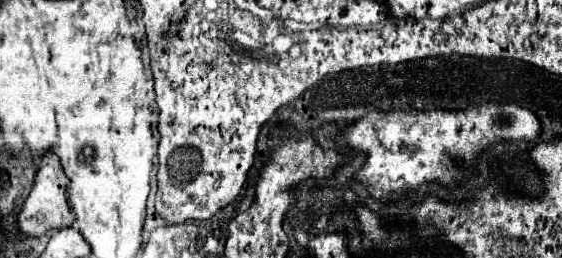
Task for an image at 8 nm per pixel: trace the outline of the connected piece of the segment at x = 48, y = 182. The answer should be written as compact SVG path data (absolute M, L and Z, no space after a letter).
M49 150L49 154L45 154L45 158L41 158L37 166L35 186L27 196L23 210L19 214L19 228L29 236L39 236L51 228L69 226L73 222L73 208L69 206L69 200L67 200L67 186L69 186L69 178L65 176L57 154Z

